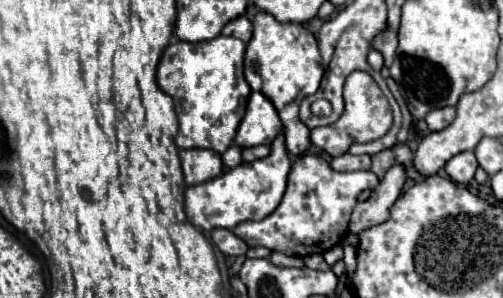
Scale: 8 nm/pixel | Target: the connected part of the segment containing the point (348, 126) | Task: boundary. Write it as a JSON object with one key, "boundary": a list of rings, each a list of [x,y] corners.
{"boundary":[[[353,71],[347,77],[343,97],[345,97],[343,115],[333,125],[317,127],[311,131],[311,143],[321,147],[331,157],[339,157],[339,155],[347,153],[353,143],[369,143],[369,141],[383,137],[389,131],[389,127],[393,125],[393,111],[391,111],[387,97],[383,95],[383,91],[375,83],[375,79],[371,75],[367,75],[365,71]]]}

